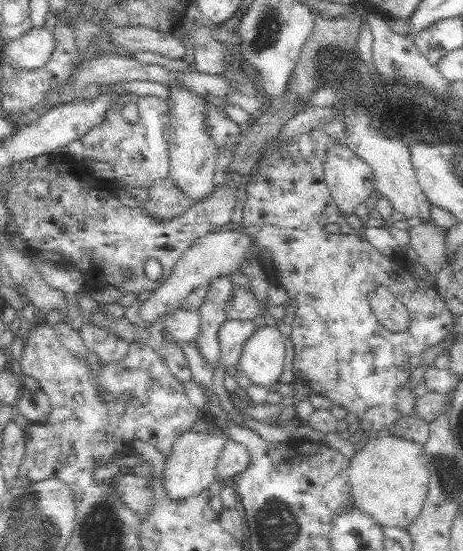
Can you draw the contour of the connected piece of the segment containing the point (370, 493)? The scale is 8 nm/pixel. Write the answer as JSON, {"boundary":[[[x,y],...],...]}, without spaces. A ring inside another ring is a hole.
{"boundary":[[[376,433],[349,459],[347,472],[350,497],[355,507],[382,527],[405,530],[418,519],[428,497],[431,480],[423,445],[388,433]]]}

